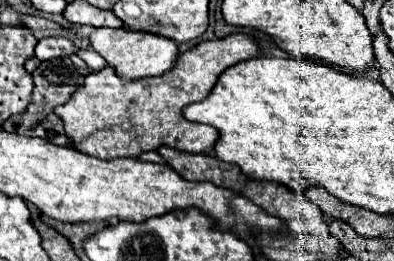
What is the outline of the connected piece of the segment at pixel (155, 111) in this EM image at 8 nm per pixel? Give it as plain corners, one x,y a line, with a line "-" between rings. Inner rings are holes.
231,34
221,40
201,42
195,48
179,54
171,70
155,78
121,80
109,66
85,78
83,86
63,106
53,112
63,120
65,134
75,150
97,158
139,156
159,146
171,146
183,152
209,154
219,132
211,126
187,122
181,110
191,102
201,102
215,86
221,72
245,58
259,56
259,48
251,36

